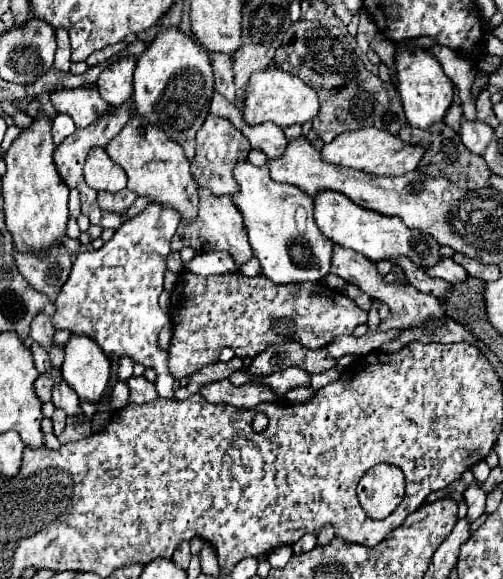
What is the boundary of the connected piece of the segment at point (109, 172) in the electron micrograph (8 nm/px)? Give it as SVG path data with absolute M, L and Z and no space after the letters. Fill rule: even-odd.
M94 147L88 153L84 165L86 183L96 191L122 191L126 187L126 173L108 157L102 147Z

